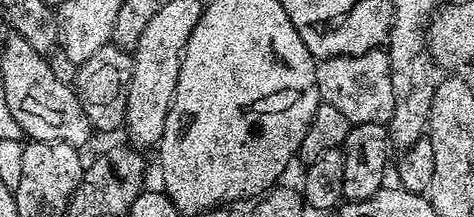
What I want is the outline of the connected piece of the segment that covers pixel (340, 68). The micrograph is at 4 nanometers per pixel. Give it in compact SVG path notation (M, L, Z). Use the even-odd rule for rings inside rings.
M386 49L361 52L357 56L333 56L324 58L316 65L317 88L325 104L333 104L353 124L382 122L393 116L393 76L391 61Z

